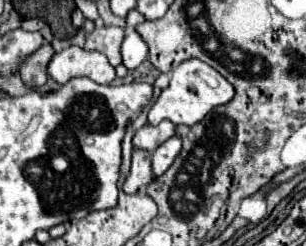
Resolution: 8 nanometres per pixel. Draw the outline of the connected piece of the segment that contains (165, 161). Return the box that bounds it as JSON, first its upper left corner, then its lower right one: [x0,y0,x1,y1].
[153,135,181,177]

